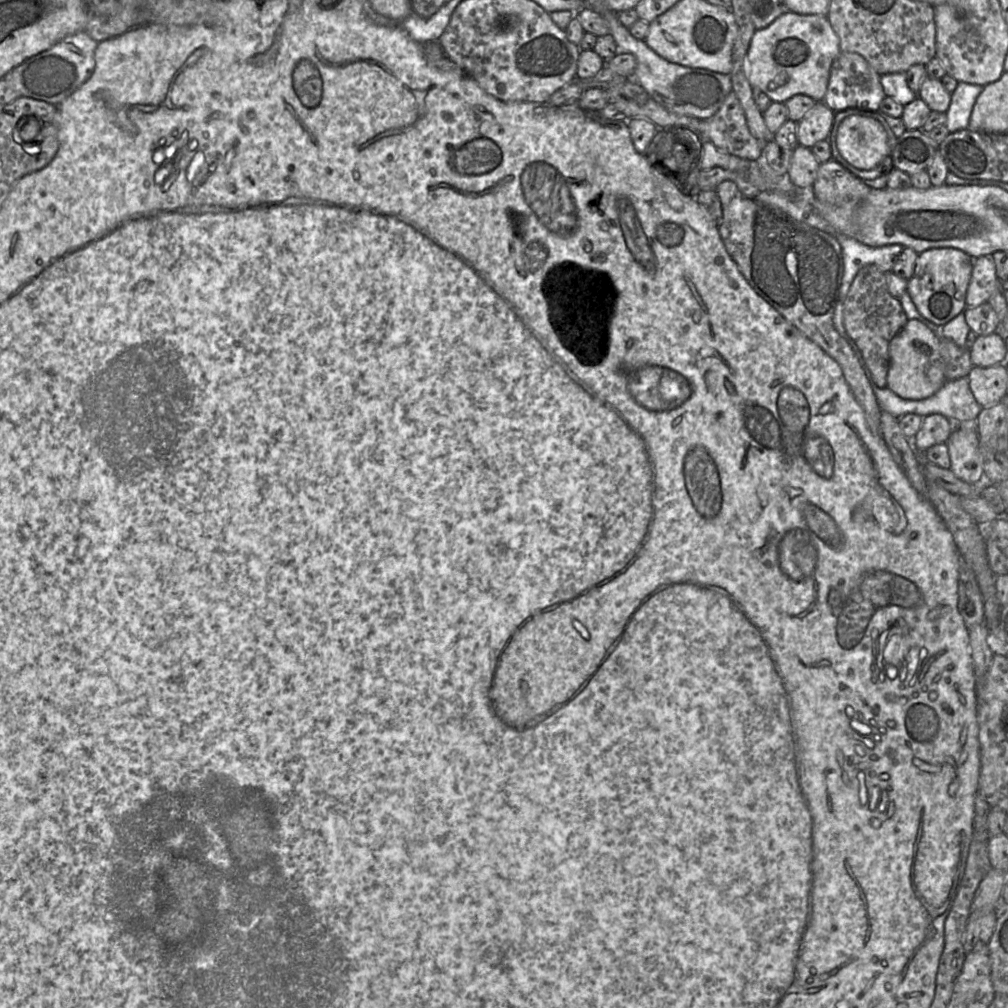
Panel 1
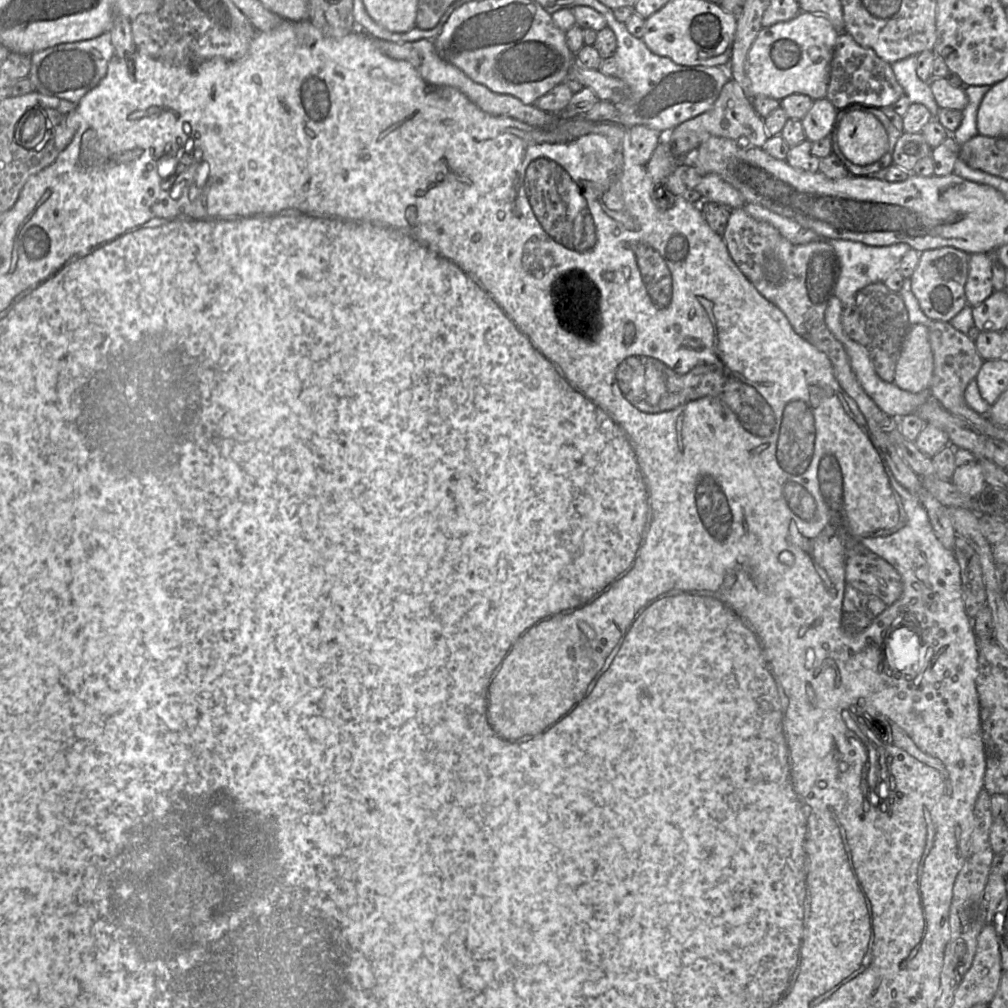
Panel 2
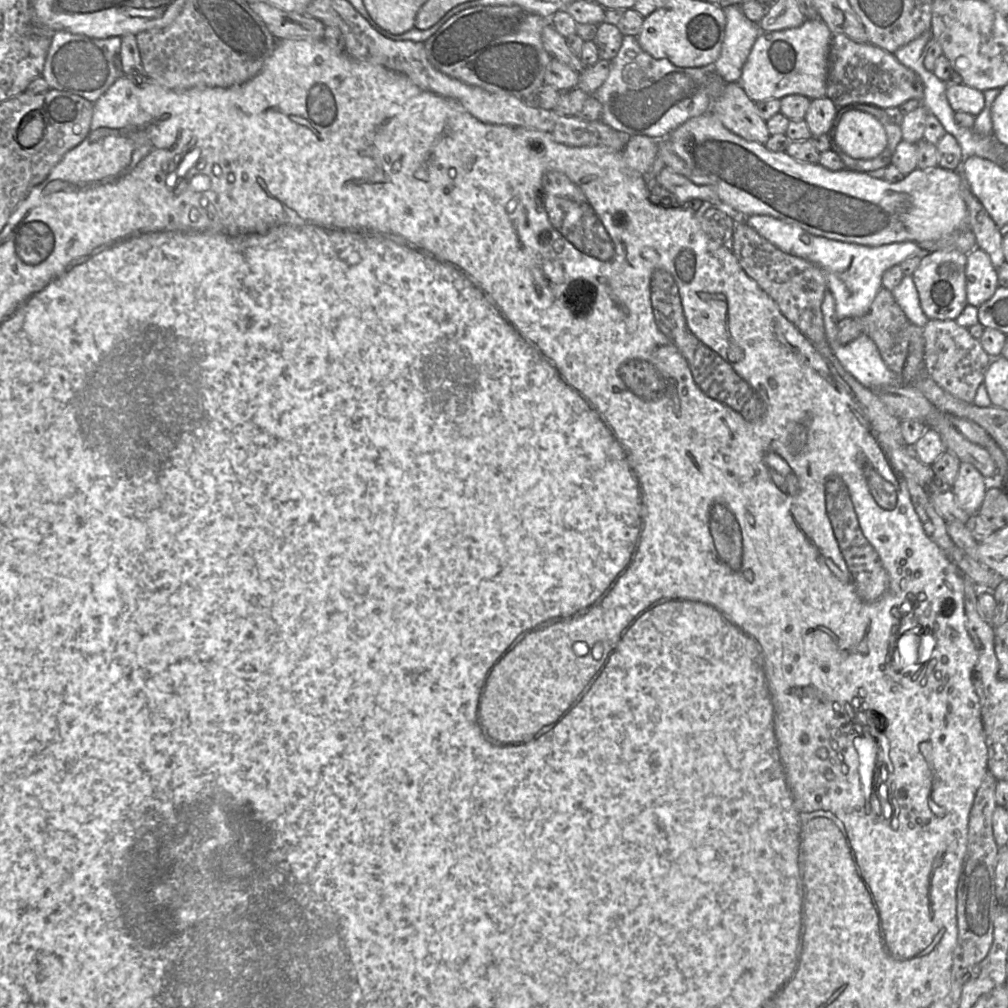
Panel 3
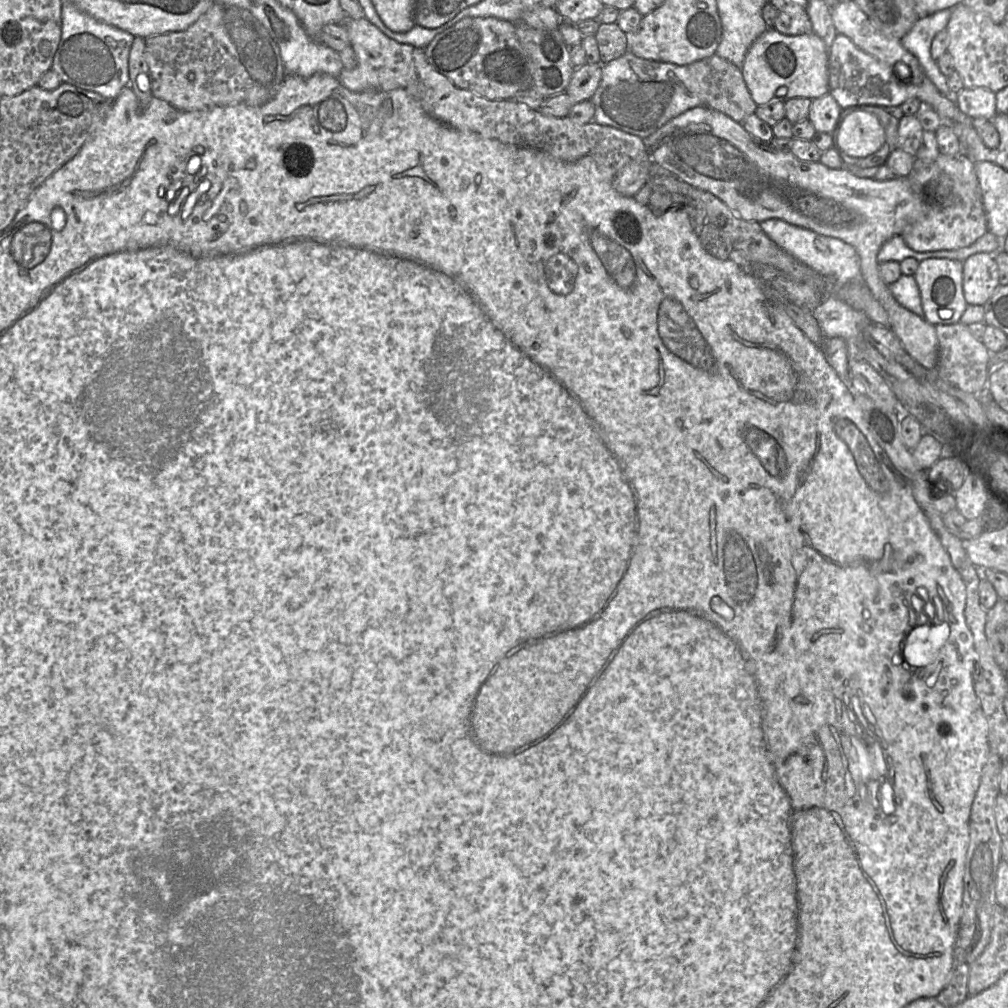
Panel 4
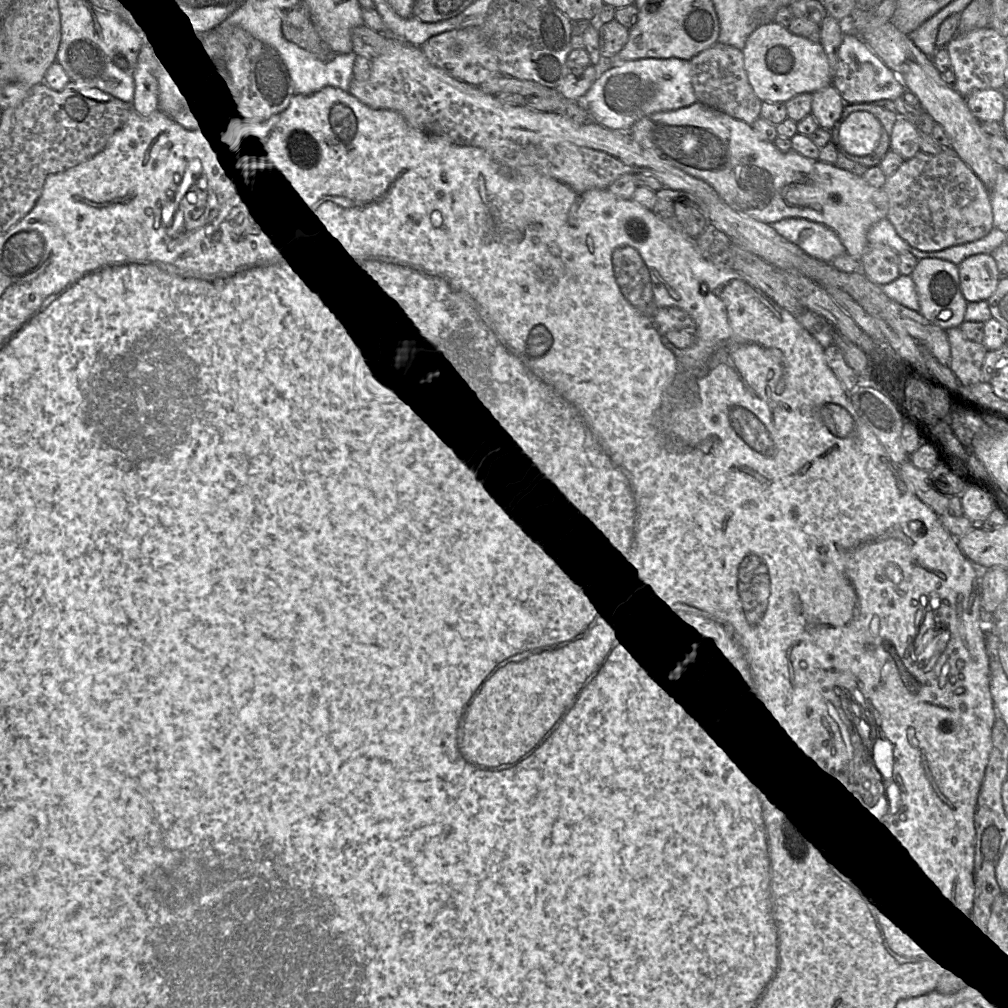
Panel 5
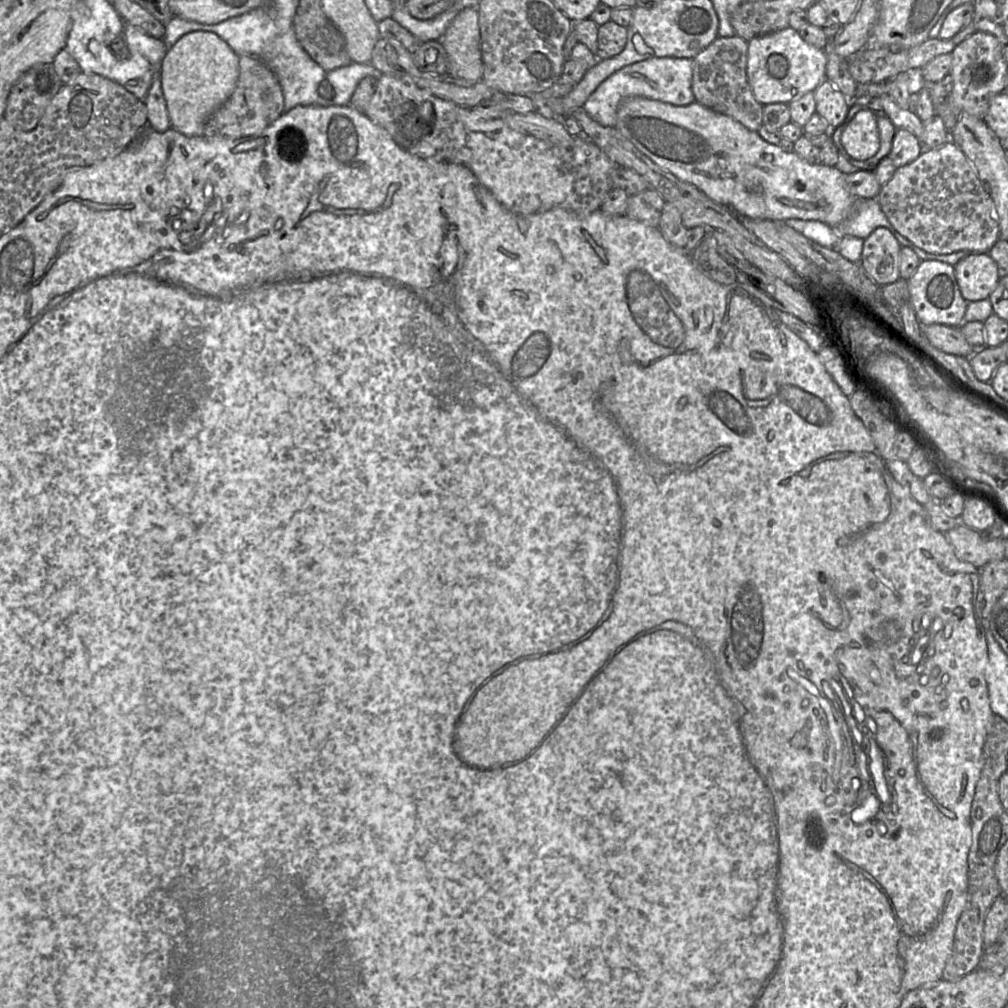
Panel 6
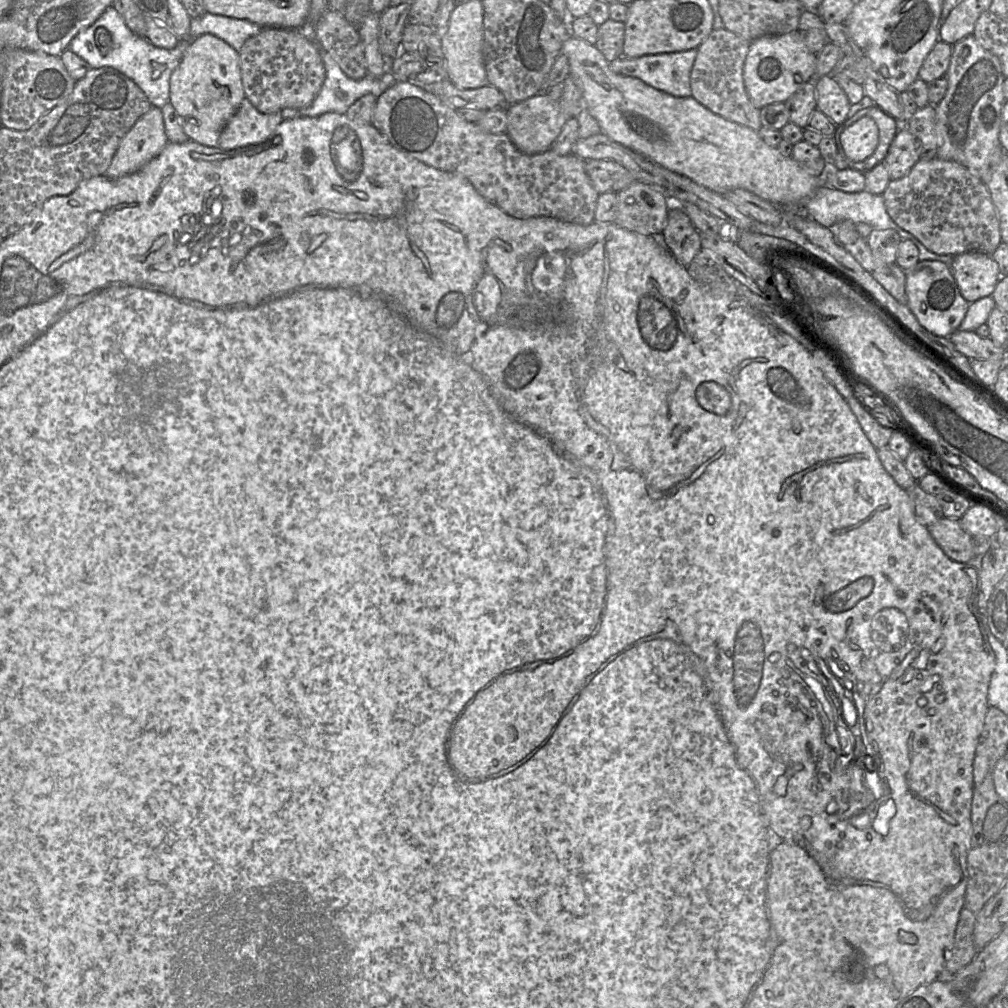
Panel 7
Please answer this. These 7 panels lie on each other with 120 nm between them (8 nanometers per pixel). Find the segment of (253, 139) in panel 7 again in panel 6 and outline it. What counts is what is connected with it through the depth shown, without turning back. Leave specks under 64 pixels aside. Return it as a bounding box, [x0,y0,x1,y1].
[203,55,284,139]

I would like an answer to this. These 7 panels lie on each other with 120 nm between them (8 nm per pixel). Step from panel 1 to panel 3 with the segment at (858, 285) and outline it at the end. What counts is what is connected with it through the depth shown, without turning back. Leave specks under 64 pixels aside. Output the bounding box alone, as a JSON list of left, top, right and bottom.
[837,287,909,374]

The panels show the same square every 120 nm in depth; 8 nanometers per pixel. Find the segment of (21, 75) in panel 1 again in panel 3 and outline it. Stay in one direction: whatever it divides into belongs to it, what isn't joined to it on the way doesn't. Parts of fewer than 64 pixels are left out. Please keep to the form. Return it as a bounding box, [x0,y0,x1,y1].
[43,30,122,102]

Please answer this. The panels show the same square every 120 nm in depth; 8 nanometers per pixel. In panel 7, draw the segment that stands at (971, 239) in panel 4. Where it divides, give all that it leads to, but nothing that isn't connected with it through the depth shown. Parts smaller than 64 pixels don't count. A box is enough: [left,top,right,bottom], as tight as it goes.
[882,157,1002,256]

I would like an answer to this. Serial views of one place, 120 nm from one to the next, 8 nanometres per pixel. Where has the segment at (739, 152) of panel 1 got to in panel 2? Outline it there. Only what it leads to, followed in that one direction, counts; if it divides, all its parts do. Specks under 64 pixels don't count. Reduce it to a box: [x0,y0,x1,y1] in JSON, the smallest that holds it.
[668,78,769,163]

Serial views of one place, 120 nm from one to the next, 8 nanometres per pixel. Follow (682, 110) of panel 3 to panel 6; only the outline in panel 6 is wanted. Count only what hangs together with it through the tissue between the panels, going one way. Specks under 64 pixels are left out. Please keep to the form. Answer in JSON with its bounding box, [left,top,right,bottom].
[583,57,696,127]

